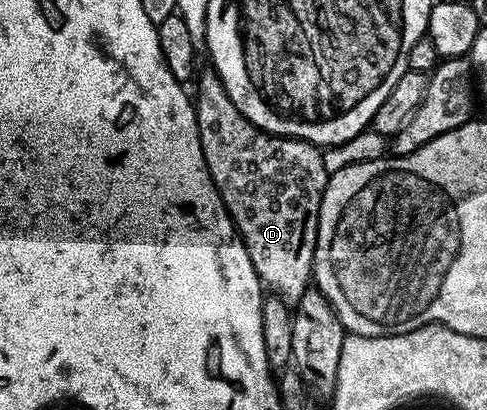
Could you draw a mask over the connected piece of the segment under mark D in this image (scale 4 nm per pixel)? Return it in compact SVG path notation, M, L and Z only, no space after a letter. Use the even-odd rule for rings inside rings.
M207 70L201 76L202 73L196 80L198 84L198 95L193 101L193 106L194 113L196 114L196 122L198 123L198 133L200 134L200 146L204 150L204 162L208 166L208 174L220 194L220 198L224 202L224 206L228 210L232 222L238 228L238 237L242 239L242 245L248 250L248 258L252 258L252 266L256 270L259 280L262 281L263 285L273 295L280 297L287 304L294 306L303 294L306 293L306 289L311 287L312 284L314 251L318 245L318 215L320 214L320 206L322 205L328 179L328 173L322 161L323 153L315 145L309 144L306 140L293 140L291 136L273 136L271 132L261 132L256 126L252 126L252 122L248 122L248 118L244 118L244 114L240 114L238 107L228 98L222 81L218 79L213 71Z

